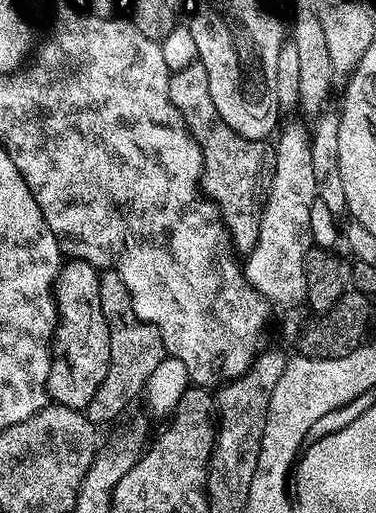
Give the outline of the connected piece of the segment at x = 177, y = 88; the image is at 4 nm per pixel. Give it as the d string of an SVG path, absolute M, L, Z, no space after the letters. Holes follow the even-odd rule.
M193 60L190 65L183 66L180 70L171 71L168 83L170 100L174 108L178 108L184 123L192 133L192 139L200 145L200 151L206 152L204 162L228 162L228 208L225 214L232 214L230 224L227 226L228 237L231 245L239 253L241 250L241 255L247 256L256 246L257 234L264 215L262 203L266 189L272 184L272 170L276 166L276 155L271 151L258 151L262 148L261 140L250 140L234 132L234 128L230 128L230 124L226 124L222 116L218 116L218 108L210 98L210 80L206 80L206 68L199 60ZM234 190L236 190L236 198L234 198ZM234 200L236 204L246 204L246 218L242 218L240 208L232 206Z

